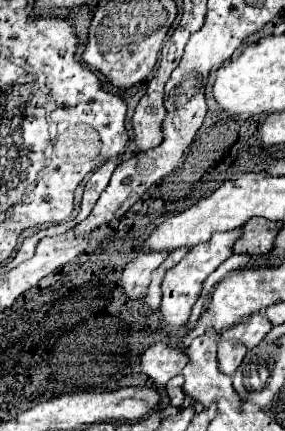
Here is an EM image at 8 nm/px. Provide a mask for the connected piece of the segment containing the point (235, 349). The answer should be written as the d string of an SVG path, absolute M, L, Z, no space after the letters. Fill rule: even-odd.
M221 341L219 343L219 353L217 353L217 359L219 359L219 371L223 375L233 375L235 369L241 365L243 357L245 357L247 349L237 343L237 341Z

